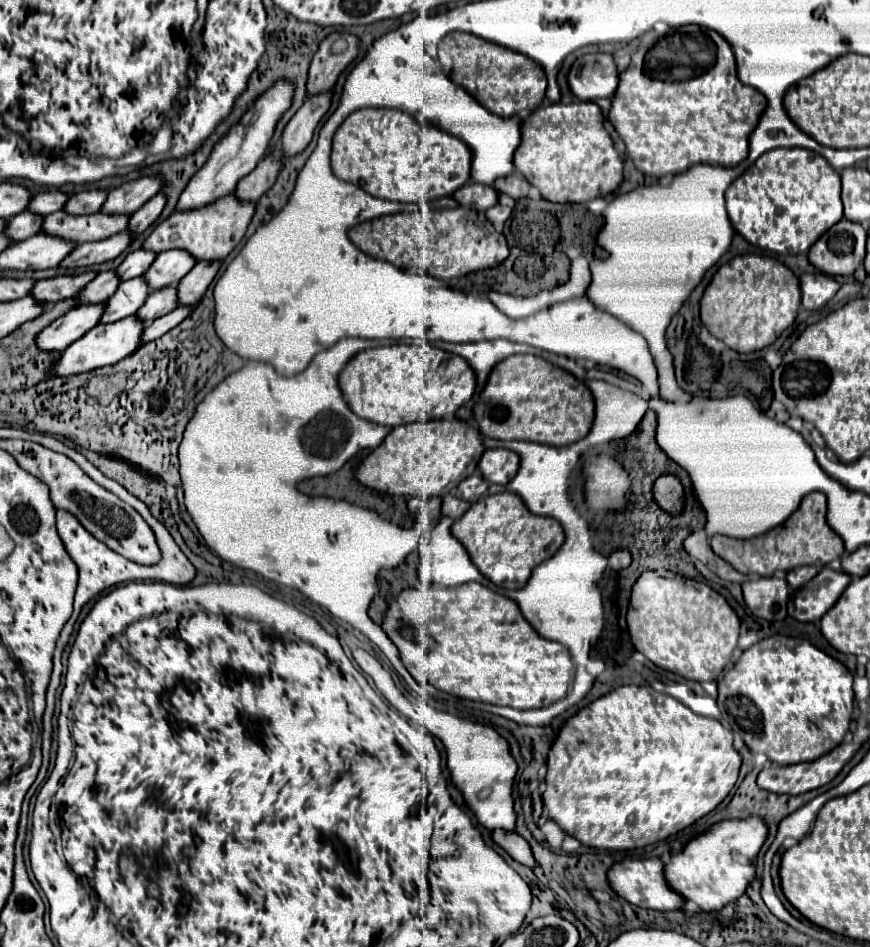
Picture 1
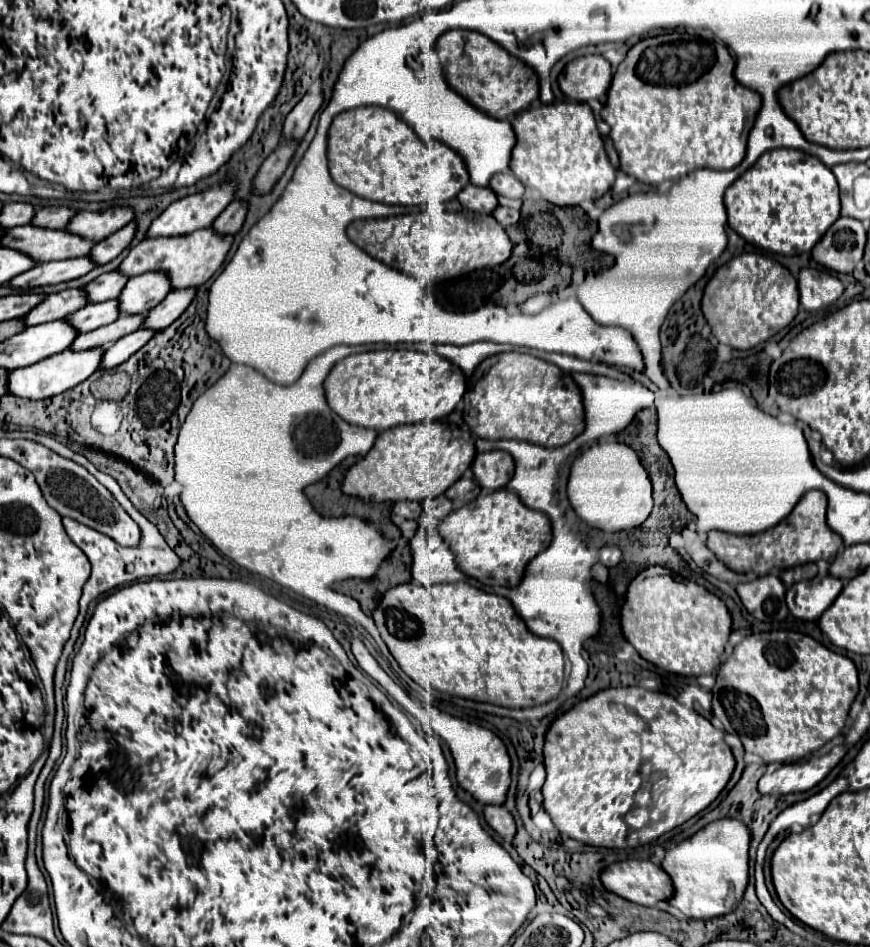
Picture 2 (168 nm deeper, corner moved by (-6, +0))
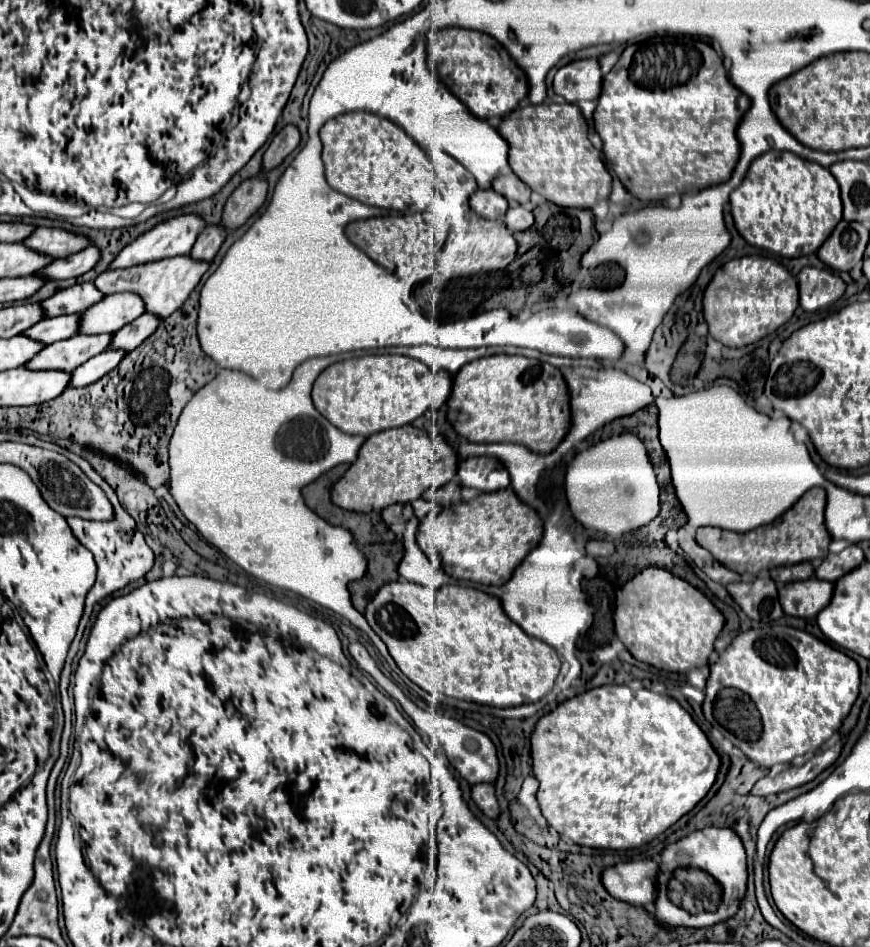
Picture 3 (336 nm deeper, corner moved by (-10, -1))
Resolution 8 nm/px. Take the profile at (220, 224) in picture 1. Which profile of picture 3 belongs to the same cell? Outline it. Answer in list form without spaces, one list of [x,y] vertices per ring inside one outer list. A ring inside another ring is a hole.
[[[189,255],[181,257],[171,257],[171,259],[161,259],[149,265],[139,265],[139,267],[129,267],[129,269],[117,269],[117,271],[107,271],[105,275],[101,273],[93,283],[103,295],[111,293],[135,293],[143,299],[145,303],[145,313],[157,315],[161,321],[167,319],[173,311],[185,303],[189,293],[195,289],[203,273],[209,269],[209,263],[199,263],[189,259]]]

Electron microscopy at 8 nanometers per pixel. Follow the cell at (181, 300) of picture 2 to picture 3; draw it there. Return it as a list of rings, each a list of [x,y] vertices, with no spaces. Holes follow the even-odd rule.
[[[141,315],[137,317],[133,323],[121,327],[121,331],[113,333],[109,349],[113,351],[133,351],[135,347],[139,347],[159,325],[161,321],[155,315]]]

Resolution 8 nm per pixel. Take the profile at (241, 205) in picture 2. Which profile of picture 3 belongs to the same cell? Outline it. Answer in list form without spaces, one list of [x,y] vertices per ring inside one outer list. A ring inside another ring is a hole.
[[[207,225],[199,233],[199,237],[197,237],[197,241],[195,241],[189,257],[197,259],[197,261],[211,261],[215,257],[217,249],[221,247],[223,239],[225,239],[225,229],[221,225],[217,225],[217,227]]]

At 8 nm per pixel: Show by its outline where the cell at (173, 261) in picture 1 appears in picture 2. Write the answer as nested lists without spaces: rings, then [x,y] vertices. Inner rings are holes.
[[[149,272],[131,278],[119,296],[119,308],[125,314],[145,314],[169,294],[169,280],[165,274]]]

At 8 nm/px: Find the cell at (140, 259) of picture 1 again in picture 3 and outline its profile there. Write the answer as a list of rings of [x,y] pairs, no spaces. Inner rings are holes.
[[[81,283],[69,289],[57,291],[53,297],[41,301],[39,305],[45,317],[57,317],[57,315],[81,313],[101,299],[103,299],[103,293],[93,283]]]

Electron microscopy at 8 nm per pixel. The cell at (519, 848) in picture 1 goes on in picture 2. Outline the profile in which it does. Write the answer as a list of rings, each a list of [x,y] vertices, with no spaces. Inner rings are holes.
[[[485,806],[485,820],[487,824],[503,838],[507,840],[513,840],[515,838],[515,820],[513,816],[509,814],[507,808],[495,808],[495,806]]]

